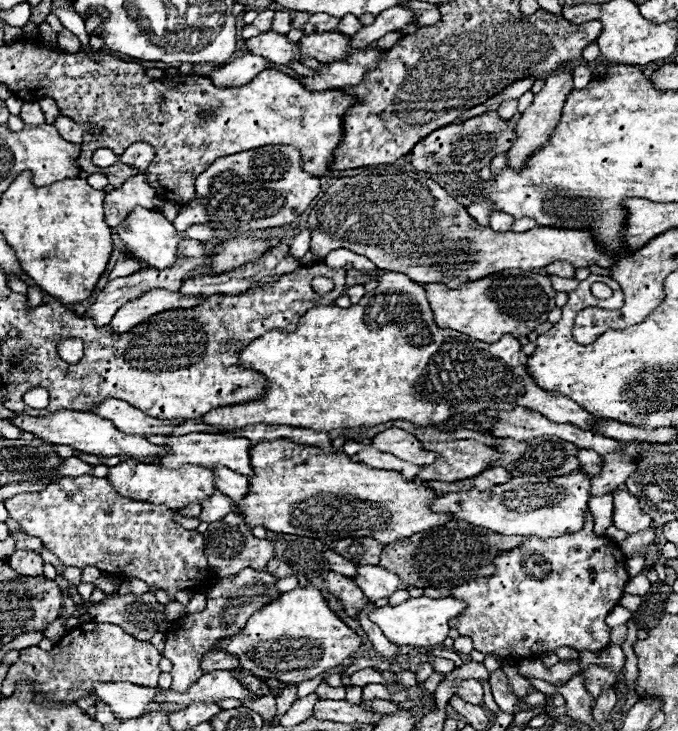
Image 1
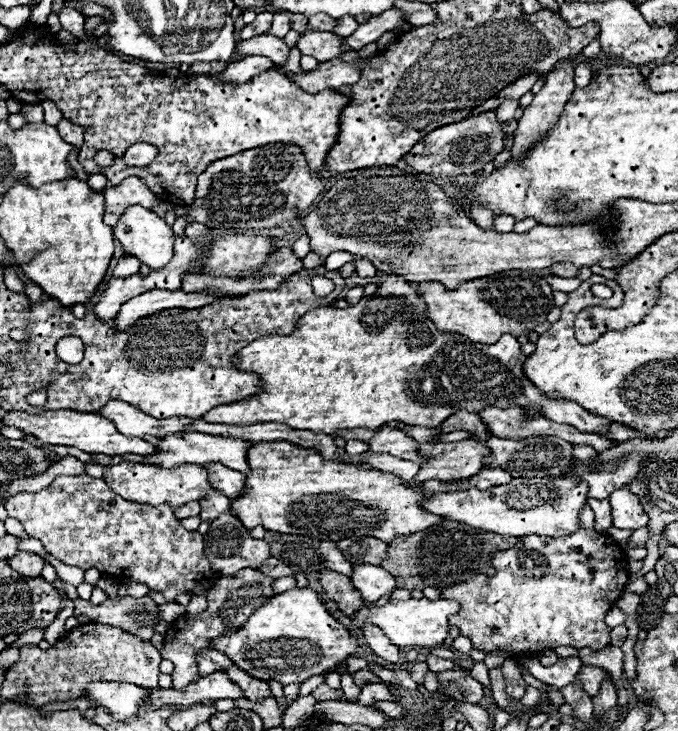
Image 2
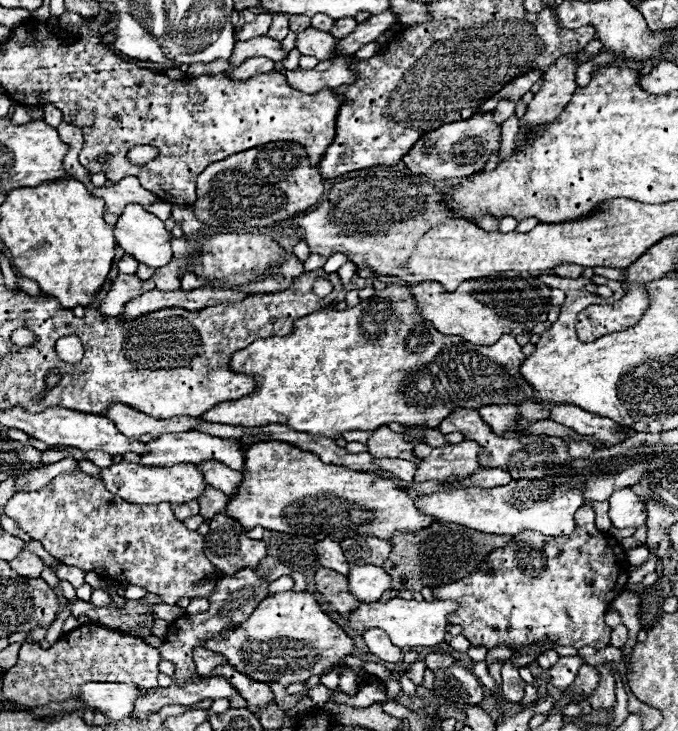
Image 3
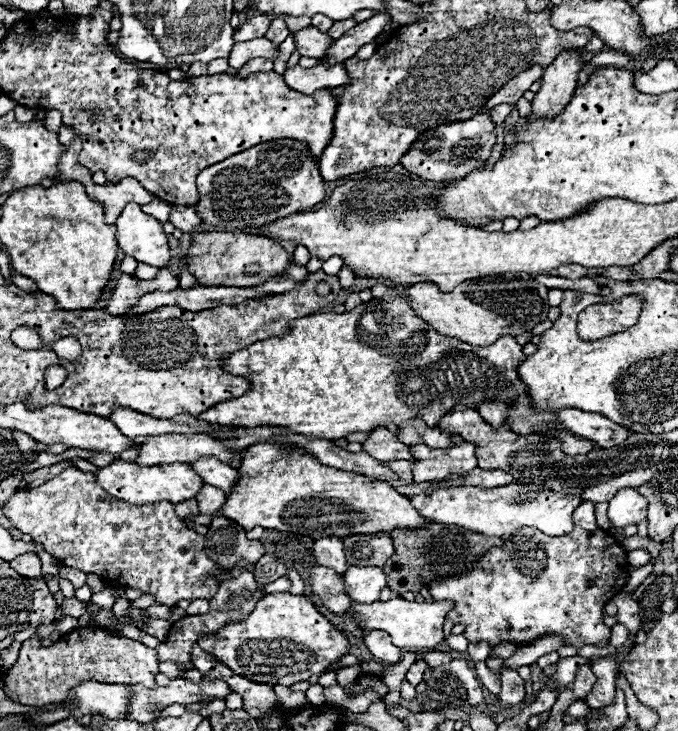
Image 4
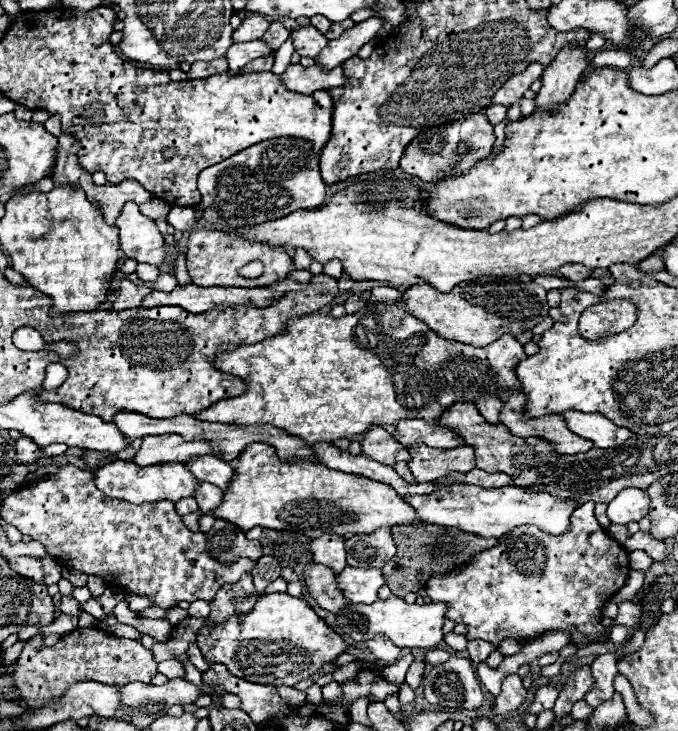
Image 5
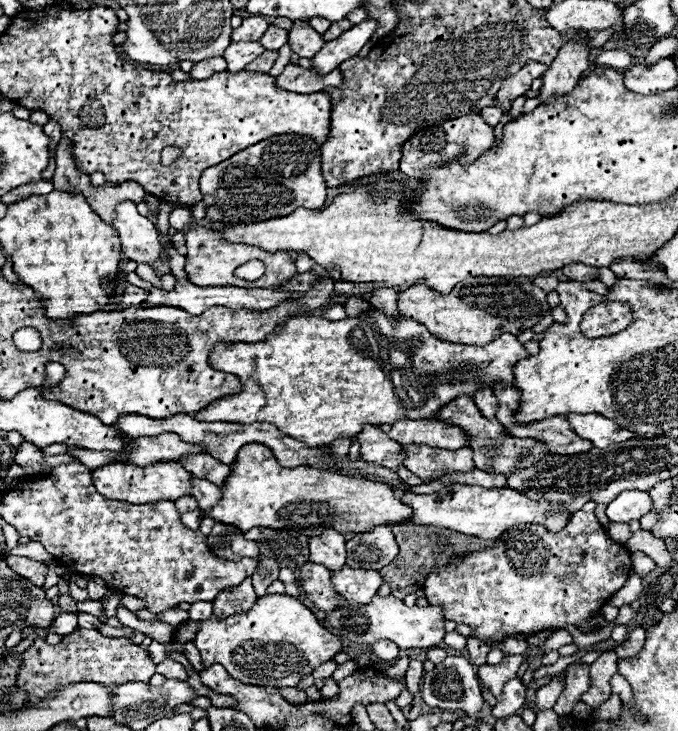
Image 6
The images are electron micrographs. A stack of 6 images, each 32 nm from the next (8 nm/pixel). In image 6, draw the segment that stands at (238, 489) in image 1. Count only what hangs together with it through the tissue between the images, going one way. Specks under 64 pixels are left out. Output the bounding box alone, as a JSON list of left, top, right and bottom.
[180,454,230,486]

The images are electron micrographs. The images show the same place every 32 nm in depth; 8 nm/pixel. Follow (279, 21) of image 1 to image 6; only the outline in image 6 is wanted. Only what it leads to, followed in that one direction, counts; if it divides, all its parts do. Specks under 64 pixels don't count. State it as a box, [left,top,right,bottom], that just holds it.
[260,26,288,50]

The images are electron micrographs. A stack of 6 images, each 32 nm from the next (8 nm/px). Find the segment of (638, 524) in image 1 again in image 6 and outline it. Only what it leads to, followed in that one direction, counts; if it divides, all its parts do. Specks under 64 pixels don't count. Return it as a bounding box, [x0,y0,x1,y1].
[608,490,652,524]

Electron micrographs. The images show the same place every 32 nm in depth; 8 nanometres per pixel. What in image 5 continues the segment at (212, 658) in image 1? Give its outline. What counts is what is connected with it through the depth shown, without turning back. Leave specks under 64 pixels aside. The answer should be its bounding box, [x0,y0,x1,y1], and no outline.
[188,644,212,672]

